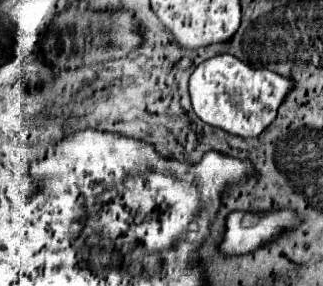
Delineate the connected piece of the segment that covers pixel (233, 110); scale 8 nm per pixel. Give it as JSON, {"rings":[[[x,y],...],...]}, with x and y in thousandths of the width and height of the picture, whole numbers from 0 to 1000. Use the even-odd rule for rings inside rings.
{"rings":[[[712,185],[625,213],[588,262],[588,346],[601,395],[632,430],[743,479],[805,472],[848,423],[861,374],[904,311],[904,276],[836,241],[780,241],[768,220]]]}

